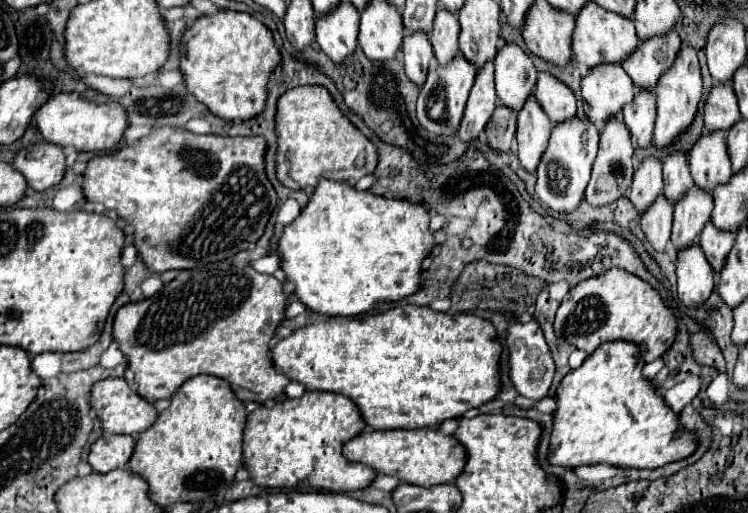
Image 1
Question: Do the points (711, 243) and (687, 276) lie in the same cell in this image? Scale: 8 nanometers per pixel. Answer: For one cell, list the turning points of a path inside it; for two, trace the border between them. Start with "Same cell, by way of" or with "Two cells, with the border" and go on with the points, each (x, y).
Two cells, with the border (697, 244), (702, 248), (702, 251), (706, 256), (706, 261), (708, 261), (708, 263), (712, 266), (712, 269), (715, 271), (715, 274), (717, 276)

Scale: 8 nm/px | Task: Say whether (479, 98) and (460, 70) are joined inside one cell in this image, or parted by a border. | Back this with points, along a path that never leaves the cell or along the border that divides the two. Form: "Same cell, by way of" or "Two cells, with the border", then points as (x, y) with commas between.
Two cells, with the border (457, 136), (471, 88), (474, 86), (477, 71)

